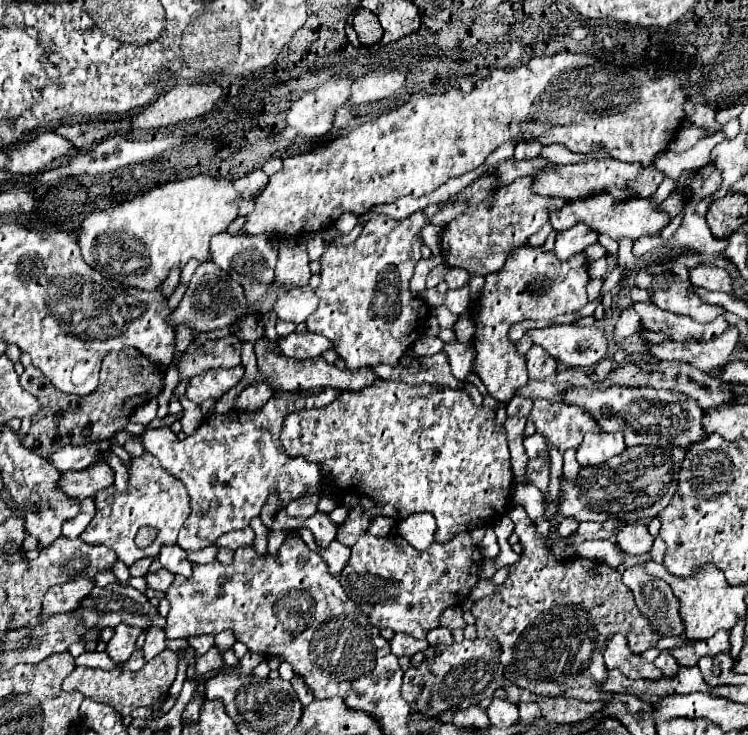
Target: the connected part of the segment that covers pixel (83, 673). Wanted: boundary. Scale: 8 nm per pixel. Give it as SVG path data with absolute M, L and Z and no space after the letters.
M164 649L160 655L156 655L152 661L148 661L140 671L126 671L126 669L102 671L102 669L90 669L90 667L74 667L74 671L64 679L62 689L80 691L88 699L112 705L116 709L116 713L126 717L134 709L152 707L154 701L162 701L162 697L168 695L168 689L176 679L176 665L178 665L176 653L170 649Z

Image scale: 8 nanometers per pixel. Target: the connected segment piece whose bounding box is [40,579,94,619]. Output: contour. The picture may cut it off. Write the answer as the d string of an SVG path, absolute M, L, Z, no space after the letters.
M78 579L52 587L44 597L40 617L46 619L52 613L66 613L76 609L80 599L90 593L90 587L94 587L94 579Z

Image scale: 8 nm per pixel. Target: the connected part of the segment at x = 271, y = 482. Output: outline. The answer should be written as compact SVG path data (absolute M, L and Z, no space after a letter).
M328 387L314 397L294 397L290 391L274 391L274 397L258 411L232 411L206 421L193 435L179 441L167 426L148 428L142 435L144 451L160 457L162 469L184 483L190 495L190 515L184 521L178 545L186 551L198 551L212 545L220 535L248 527L274 489L284 509L290 501L306 497L322 483L322 465L306 457L290 457L280 441L282 423L288 411L306 407L320 409L336 399L338 391Z

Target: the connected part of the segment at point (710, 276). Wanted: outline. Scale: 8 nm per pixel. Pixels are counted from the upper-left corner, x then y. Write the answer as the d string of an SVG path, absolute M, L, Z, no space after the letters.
M698 265L696 269L690 271L690 281L692 285L704 287L708 291L724 291L728 295L732 293L732 281L724 269L718 267L708 267L708 265Z

